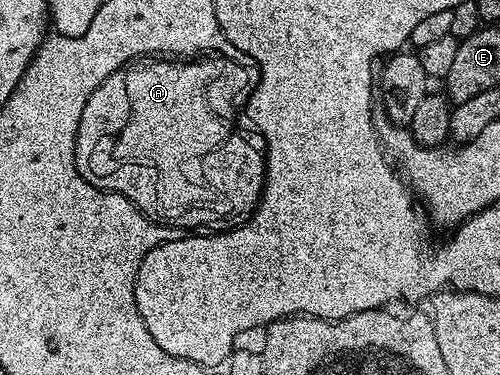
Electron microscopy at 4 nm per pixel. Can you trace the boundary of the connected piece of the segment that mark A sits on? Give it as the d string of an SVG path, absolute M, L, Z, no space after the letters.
M206 55L201 59L154 59L150 62L152 62L151 65L146 65L143 69L131 69L134 67L130 67L125 70L131 113L128 115L123 130L120 131L114 141L115 155L125 161L139 161L142 165L154 169L160 178L160 188L165 200L170 201L170 205L203 204L211 214L246 212L249 214L262 200L262 186L266 183L266 162L263 150L259 146L257 149L256 146L249 145L240 134L234 133L234 116L237 115L238 109L240 113L240 106L250 100L252 73L250 77L249 71L244 66L237 65L237 60L234 57L223 57L221 55Z

